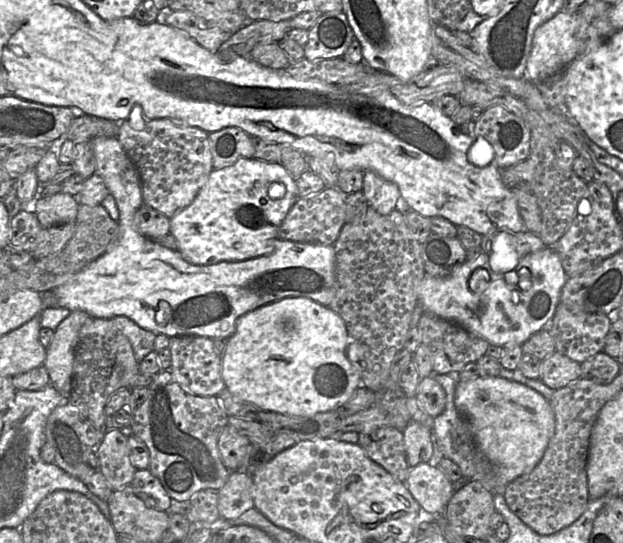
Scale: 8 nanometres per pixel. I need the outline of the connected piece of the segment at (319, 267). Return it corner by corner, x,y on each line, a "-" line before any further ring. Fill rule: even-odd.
101,135
89,140
96,159
96,173
104,180
119,210
119,234
116,244
66,283
52,292
54,305
70,311
84,311
92,318
113,319
125,316
155,335
169,338
201,336
228,339
237,320
245,314
287,297
305,297
329,307
335,296
335,252
333,245
298,243
276,239
269,253
235,262
212,265
187,262
178,250
166,248
143,236
135,226
134,217
143,203
139,173
116,136

